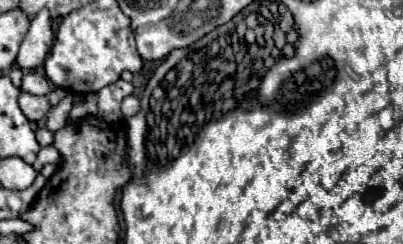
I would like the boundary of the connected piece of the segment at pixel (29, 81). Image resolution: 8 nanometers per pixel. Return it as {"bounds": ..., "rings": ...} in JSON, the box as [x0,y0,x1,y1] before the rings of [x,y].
{"bounds":[21,70,51,96],"rings":[[[27,70],[25,76],[23,76],[23,84],[21,84],[21,90],[23,92],[29,92],[29,94],[35,94],[35,96],[43,96],[47,94],[51,88],[49,88],[49,82],[43,74],[35,72],[35,70]]]}

